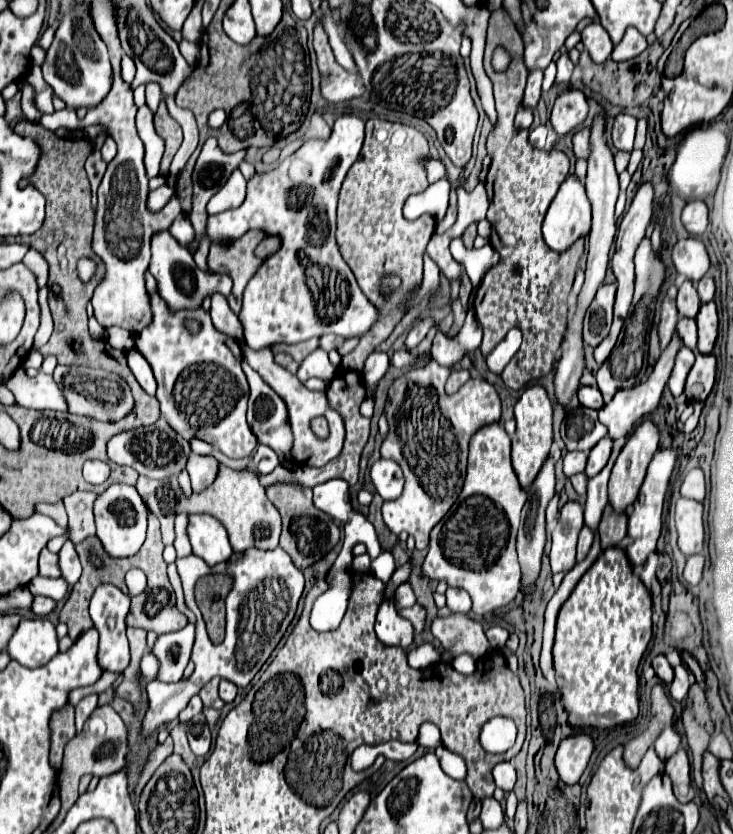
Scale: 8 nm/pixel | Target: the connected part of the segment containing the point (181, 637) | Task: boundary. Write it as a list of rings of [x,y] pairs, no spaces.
[[[188,623],[184,629],[160,635],[154,645],[154,655],[160,659],[160,681],[172,683],[180,681],[182,673],[190,661],[190,651],[194,645],[194,625]]]

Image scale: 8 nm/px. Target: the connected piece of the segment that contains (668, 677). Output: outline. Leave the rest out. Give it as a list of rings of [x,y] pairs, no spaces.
[[[664,655],[654,657],[652,667],[654,667],[656,675],[658,675],[666,685],[670,685],[670,683],[672,683],[672,679],[674,679],[674,671],[672,671],[672,667],[670,667],[670,663],[668,663],[668,659],[666,659]]]

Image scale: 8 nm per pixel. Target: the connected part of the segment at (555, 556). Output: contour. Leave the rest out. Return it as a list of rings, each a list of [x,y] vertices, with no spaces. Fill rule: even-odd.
[[[568,501],[562,511],[556,529],[552,531],[552,551],[550,551],[550,565],[552,573],[570,571],[576,565],[576,541],[578,533],[584,527],[582,505],[578,501]]]

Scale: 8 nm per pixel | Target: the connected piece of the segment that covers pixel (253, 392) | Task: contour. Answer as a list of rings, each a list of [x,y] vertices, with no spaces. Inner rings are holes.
[[[242,363],[244,367],[244,373],[248,377],[248,383],[250,383],[250,401],[248,401],[248,425],[252,429],[252,433],[256,435],[258,443],[262,445],[268,445],[270,449],[276,451],[276,455],[280,457],[281,464],[287,469],[294,470],[298,468],[298,465],[292,458],[292,443],[294,437],[292,437],[292,427],[290,427],[290,421],[288,421],[288,409],[286,409],[286,403],[278,397],[278,393],[248,365],[248,363]]]

